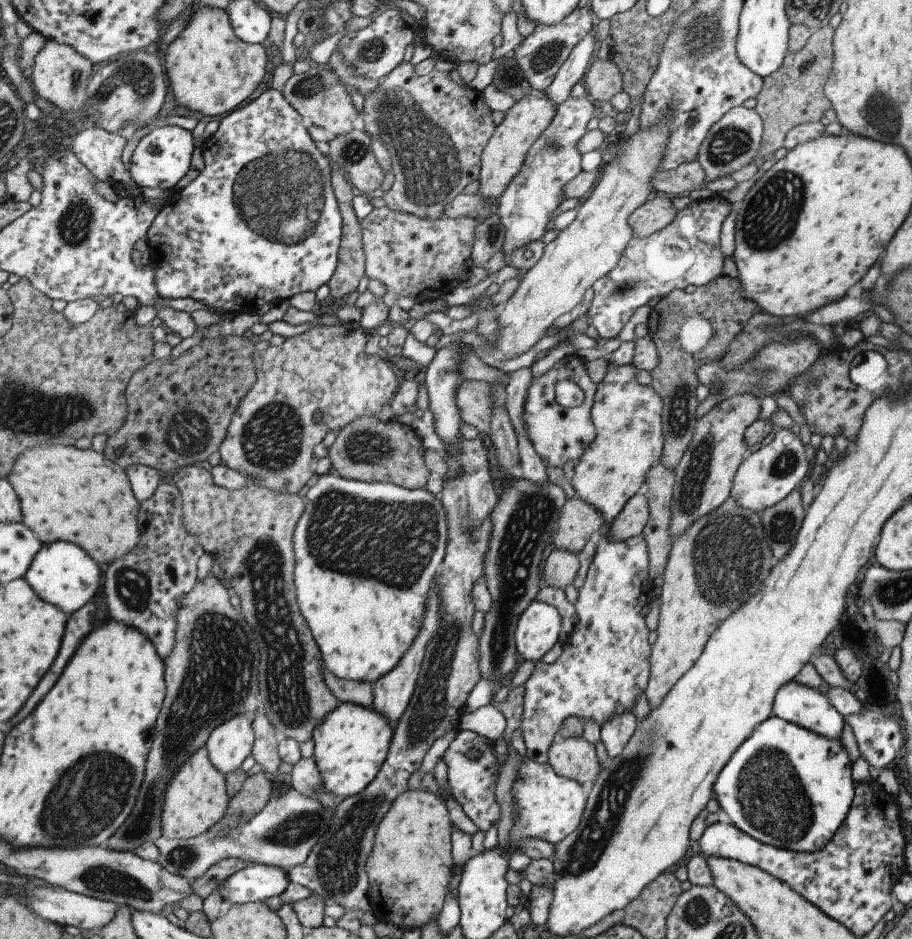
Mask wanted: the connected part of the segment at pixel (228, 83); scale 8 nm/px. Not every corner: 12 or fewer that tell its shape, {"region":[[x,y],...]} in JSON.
{"region":[[198,3],[161,55],[175,104],[225,116],[263,82],[262,44]]}

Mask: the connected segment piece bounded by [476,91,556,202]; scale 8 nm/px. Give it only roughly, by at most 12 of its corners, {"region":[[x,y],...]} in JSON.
{"region":[[545,92],[504,112],[481,152],[476,194],[497,202],[555,116]]}

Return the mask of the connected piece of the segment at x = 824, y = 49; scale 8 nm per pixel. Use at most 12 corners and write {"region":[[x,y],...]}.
{"region":[[829,25],[762,80],[753,163],[791,128],[819,122],[833,64]]}

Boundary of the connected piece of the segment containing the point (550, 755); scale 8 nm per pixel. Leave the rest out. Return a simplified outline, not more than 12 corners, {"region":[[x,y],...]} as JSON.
{"region":[[560,739],[547,752],[562,778],[591,782],[600,772],[594,746]]}

